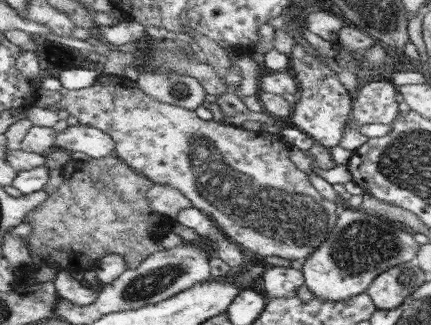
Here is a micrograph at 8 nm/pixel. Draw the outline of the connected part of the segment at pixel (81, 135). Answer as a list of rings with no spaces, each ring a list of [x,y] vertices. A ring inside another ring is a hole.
[[[86,125],[69,126],[57,134],[56,148],[78,156],[103,159],[115,155],[115,140],[103,130]]]

